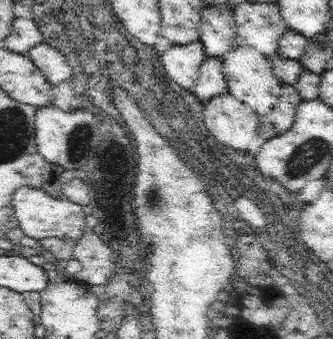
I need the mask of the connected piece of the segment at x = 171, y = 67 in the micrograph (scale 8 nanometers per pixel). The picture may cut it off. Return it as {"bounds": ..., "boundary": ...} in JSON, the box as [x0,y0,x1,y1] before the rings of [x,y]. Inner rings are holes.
{"bounds":[161,39,206,89],"boundary":[[[199,39],[187,45],[173,43],[167,47],[169,51],[161,55],[167,73],[171,73],[179,85],[187,85],[187,89],[191,89],[196,84],[201,64],[206,59],[202,41]]]}

